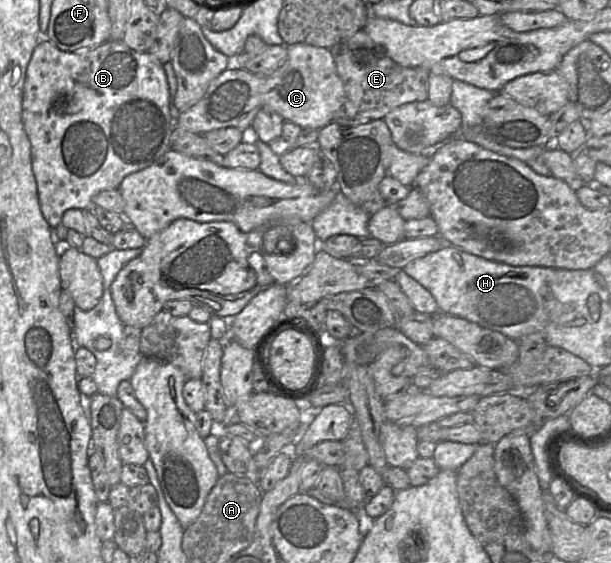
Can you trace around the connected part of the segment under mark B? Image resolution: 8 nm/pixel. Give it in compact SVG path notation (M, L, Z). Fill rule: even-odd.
M46 34L38 43L28 64L23 88L22 122L31 145L32 170L37 183L41 212L51 228L61 224L62 216L70 208L93 211L93 197L101 191L118 189L129 174L145 169L171 149L171 134L175 120L169 110L169 91L163 65L148 52L132 50L121 40L106 41L85 51L64 52L48 40Z

